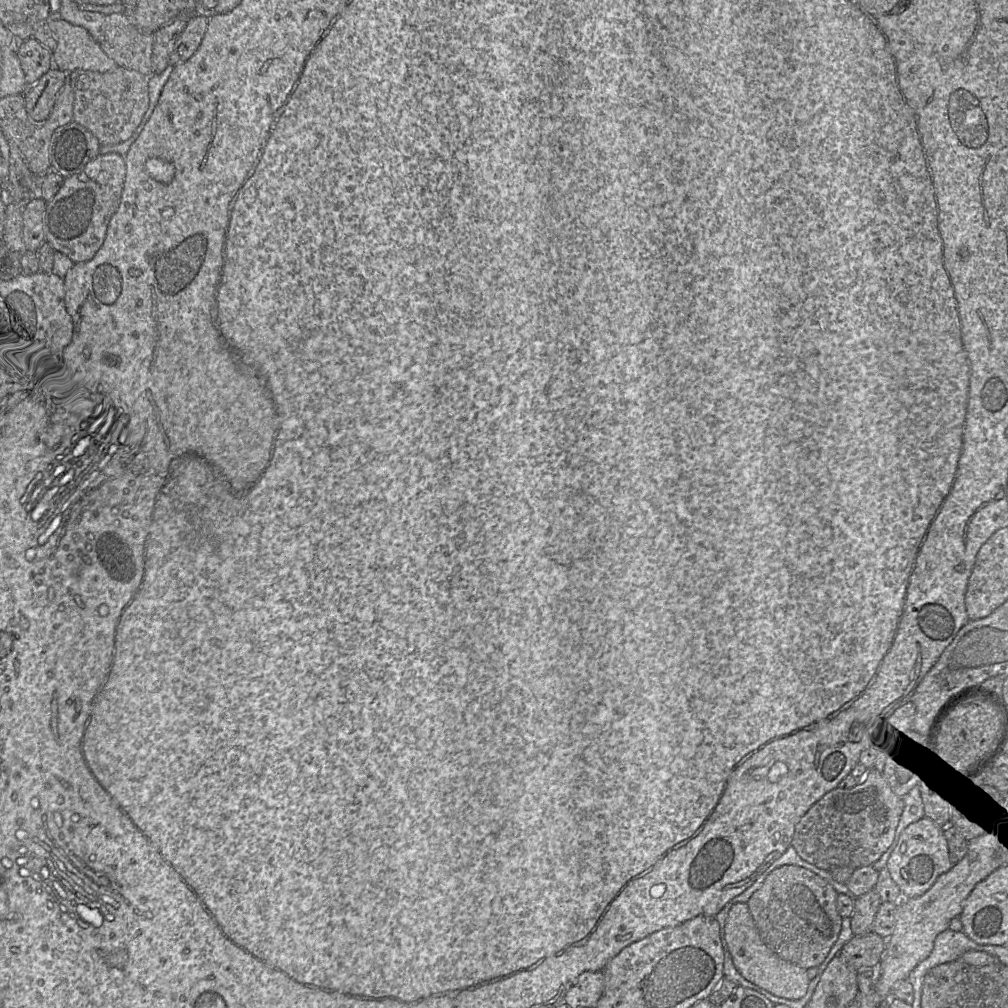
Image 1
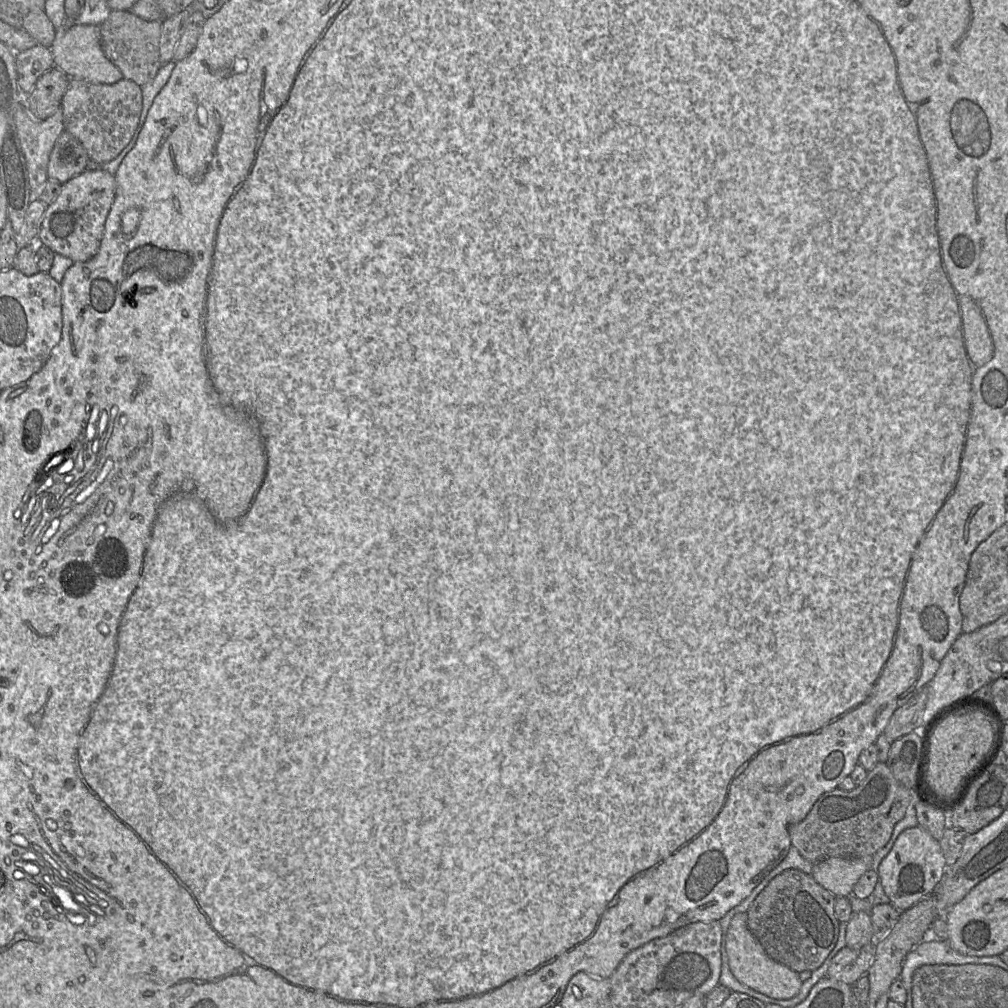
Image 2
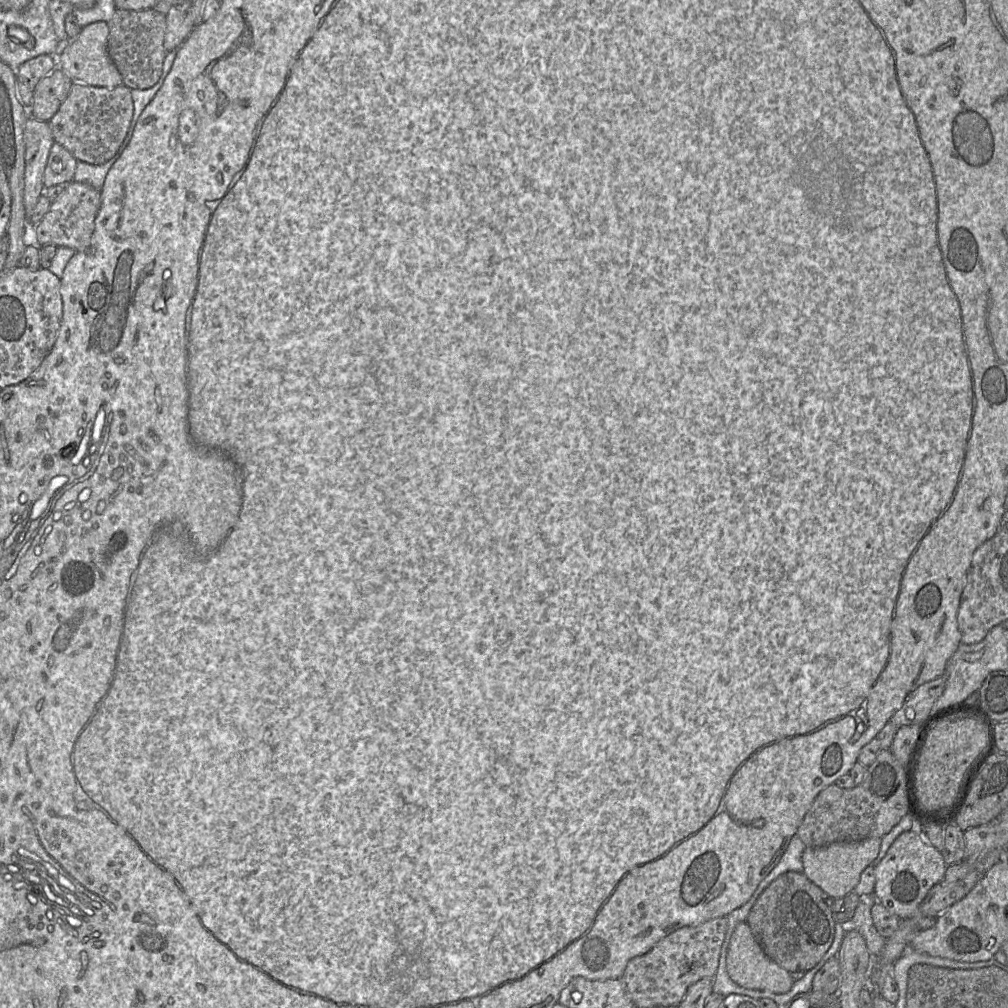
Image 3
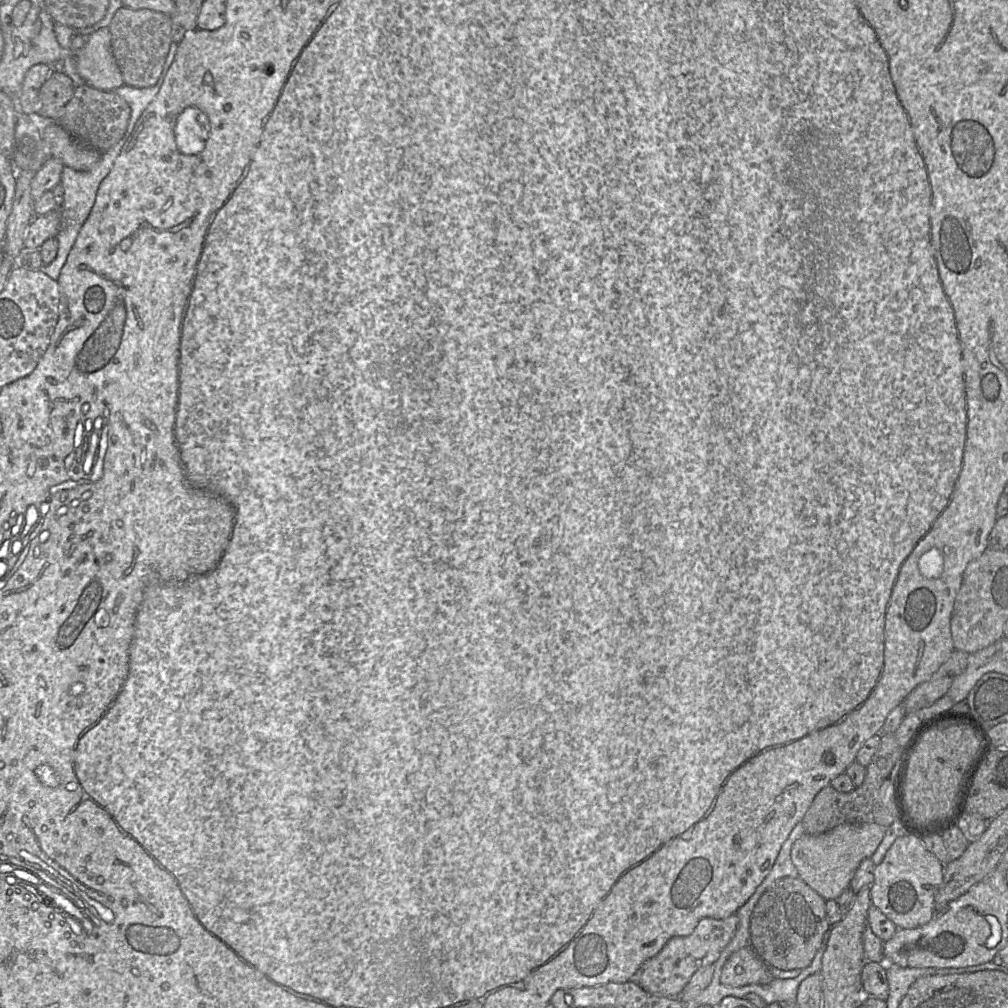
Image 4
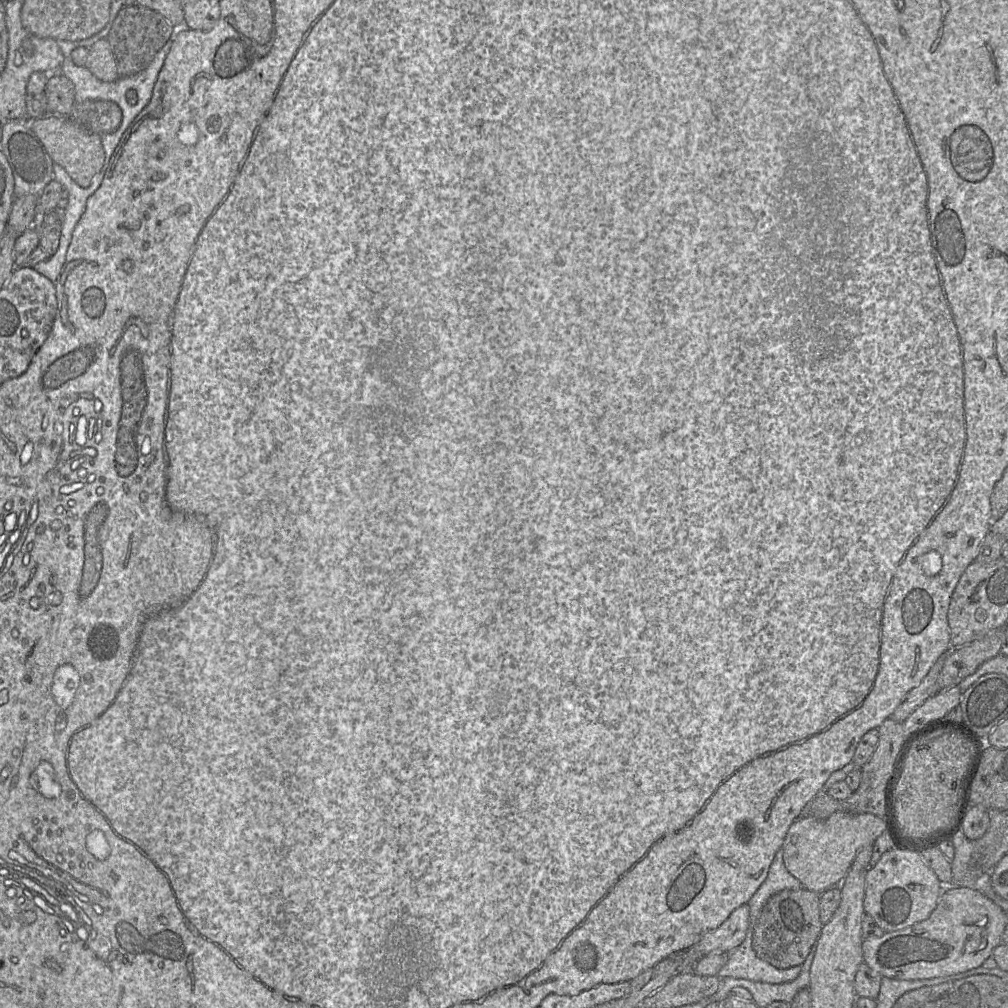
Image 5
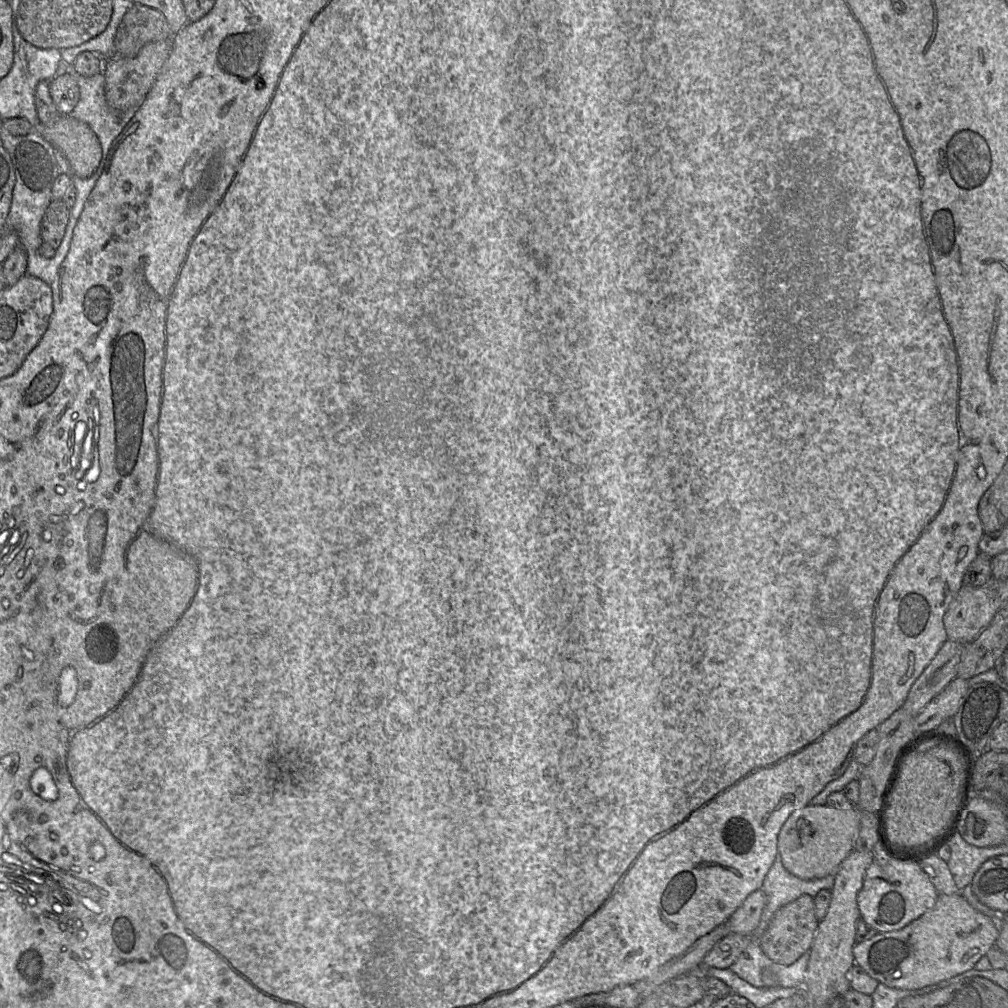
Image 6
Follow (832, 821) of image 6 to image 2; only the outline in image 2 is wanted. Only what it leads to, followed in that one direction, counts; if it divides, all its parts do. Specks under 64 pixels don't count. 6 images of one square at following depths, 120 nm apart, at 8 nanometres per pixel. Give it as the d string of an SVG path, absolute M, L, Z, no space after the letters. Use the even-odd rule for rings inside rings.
M873 856L831 857L814 863L812 877L836 897L846 897L859 878L871 868Z

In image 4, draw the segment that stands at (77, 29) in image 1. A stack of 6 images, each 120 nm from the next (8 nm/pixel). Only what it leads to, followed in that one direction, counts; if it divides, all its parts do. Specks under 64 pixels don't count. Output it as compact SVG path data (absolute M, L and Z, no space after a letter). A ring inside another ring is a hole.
M108 27L86 38L85 47L75 57L79 75L98 90L113 91L124 85L123 77L112 53Z

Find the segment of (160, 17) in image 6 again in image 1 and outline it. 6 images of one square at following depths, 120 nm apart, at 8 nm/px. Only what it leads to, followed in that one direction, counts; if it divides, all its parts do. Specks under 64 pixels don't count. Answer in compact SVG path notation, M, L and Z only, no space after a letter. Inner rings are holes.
M112 13L105 17L99 45L119 67L153 74L154 33L141 31L129 14Z

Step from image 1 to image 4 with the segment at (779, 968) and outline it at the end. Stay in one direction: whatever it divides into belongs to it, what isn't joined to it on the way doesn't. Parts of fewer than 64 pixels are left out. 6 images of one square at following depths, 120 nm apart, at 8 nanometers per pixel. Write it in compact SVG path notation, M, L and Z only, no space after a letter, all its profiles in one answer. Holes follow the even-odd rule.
M752 946L735 951L722 968L720 981L726 986L769 984L775 978L769 966L757 955Z

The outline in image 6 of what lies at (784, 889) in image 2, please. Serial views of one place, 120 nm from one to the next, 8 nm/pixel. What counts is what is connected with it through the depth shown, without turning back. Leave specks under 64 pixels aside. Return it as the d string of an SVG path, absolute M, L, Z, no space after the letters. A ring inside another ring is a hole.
M804 894L779 908L761 936L760 946L764 954L777 964L791 965L809 951L819 924L815 914L814 898Z

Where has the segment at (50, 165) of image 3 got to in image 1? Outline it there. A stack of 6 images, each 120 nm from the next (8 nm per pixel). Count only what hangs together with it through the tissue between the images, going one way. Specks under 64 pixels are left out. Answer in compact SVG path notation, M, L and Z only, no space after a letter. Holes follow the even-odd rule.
M71 121L58 127L51 137L50 172L68 178L79 173L99 151L99 140L85 127Z

